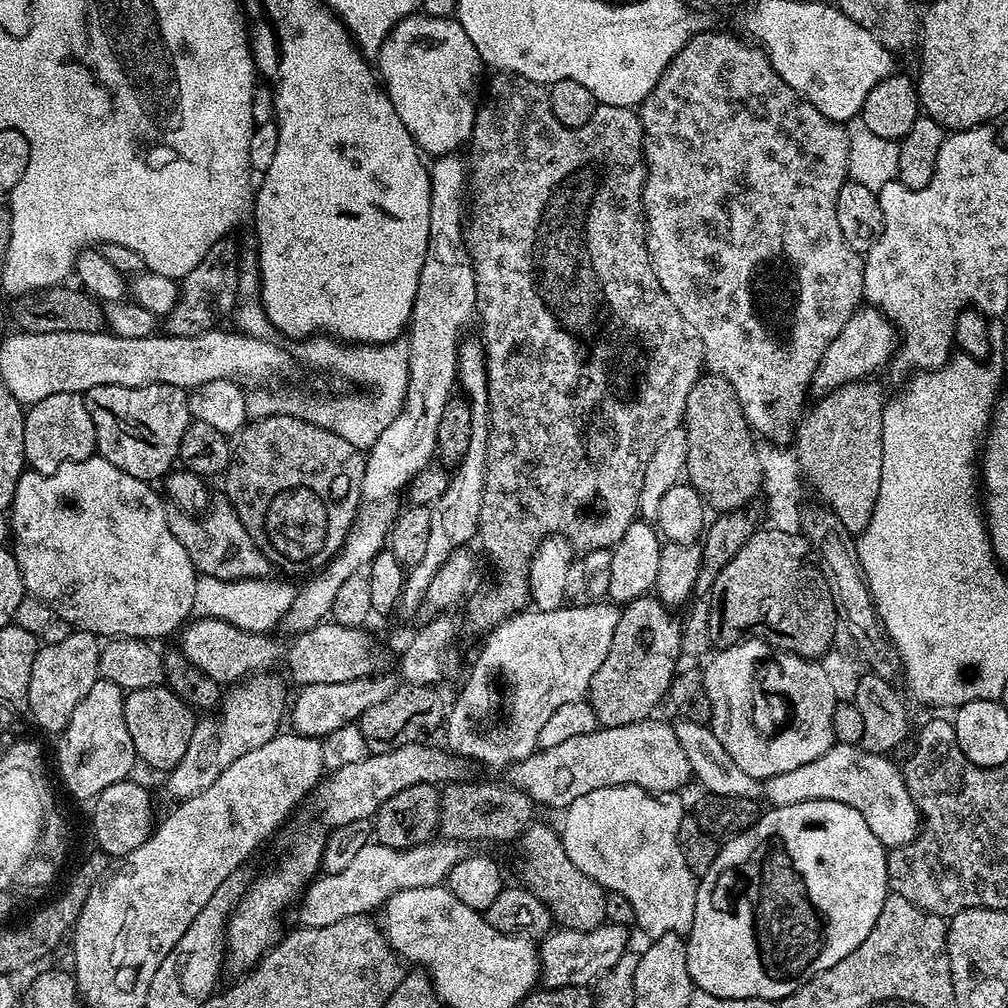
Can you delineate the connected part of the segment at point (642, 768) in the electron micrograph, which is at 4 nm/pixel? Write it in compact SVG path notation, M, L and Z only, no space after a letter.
M657 718L639 720L626 726L614 726L613 728L600 728L590 734L582 734L578 738L570 738L567 742L561 742L558 746L540 748L511 765L507 769L507 783L517 788L519 792L525 792L531 798L533 805L545 804L548 808L563 810L569 804L573 804L582 794L590 794L590 790L602 790L614 786L626 786L633 784L639 788L645 788L648 792L675 793L676 788L683 786L687 780L693 779L690 770L690 762L686 758L686 752L676 737L675 727L671 723L663 724Z

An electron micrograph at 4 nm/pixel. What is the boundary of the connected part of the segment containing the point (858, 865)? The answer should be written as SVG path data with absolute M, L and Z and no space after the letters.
M807 800L781 808L769 807L751 828L725 839L718 858L714 858L714 866L710 866L705 876L699 877L696 885L694 922L686 934L686 966L690 970L693 985L699 991L709 992L718 998L762 998L779 1002L785 996L794 994L794 990L800 988L803 980L822 974L822 970L830 970L830 966L842 962L846 954L854 951L866 938L866 934L870 934L889 894L888 852L884 844L874 838L874 830L866 826L866 818L862 818L858 810L842 802L829 800Z

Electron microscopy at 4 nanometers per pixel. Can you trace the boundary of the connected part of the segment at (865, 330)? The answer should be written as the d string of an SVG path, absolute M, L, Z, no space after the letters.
M864 306L853 312L846 326L842 326L838 338L834 338L822 354L816 373L812 376L811 391L816 391L816 394L830 393L840 384L867 377L864 375L874 371L876 364L884 364L887 360L889 363L894 352L894 344L893 341L891 344L890 341L884 340L884 328L886 329L886 321L879 308Z

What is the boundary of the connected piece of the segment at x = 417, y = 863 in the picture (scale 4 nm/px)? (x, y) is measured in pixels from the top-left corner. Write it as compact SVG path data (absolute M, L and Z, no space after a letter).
M436 840L412 848L392 848L369 842L340 872L321 875L299 897L300 920L305 928L320 928L348 916L379 909L389 897L404 889L426 887L426 866L436 864Z

